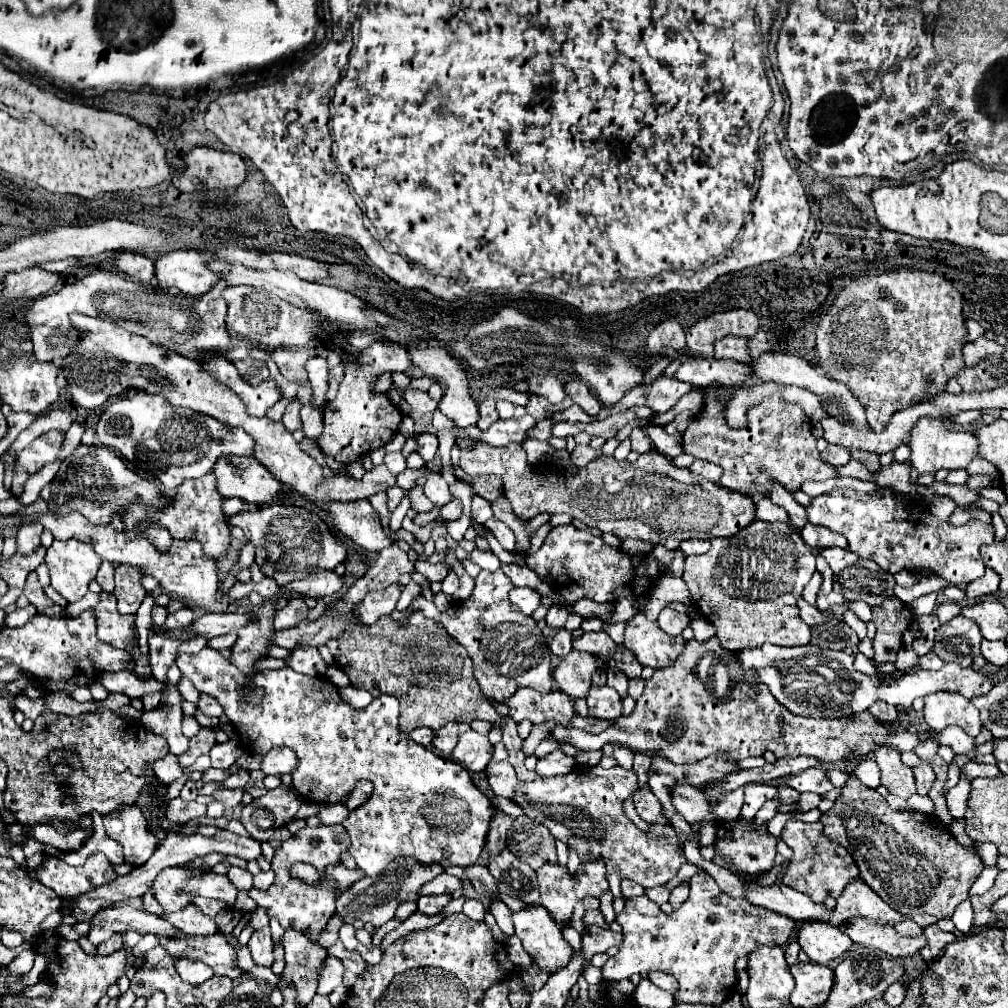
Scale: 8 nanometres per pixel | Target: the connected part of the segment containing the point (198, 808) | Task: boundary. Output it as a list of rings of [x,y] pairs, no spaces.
[[[173,798],[169,800],[167,804],[167,818],[177,822],[177,824],[185,824],[193,818],[199,818],[199,816],[205,816],[205,810],[207,806],[205,804],[199,804],[199,802],[185,802],[181,798]]]

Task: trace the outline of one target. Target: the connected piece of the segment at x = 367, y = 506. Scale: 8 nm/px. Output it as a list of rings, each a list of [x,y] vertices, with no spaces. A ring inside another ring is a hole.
[[[369,500],[331,502],[327,510],[333,516],[333,526],[367,552],[379,552],[395,542],[383,530],[381,518]]]

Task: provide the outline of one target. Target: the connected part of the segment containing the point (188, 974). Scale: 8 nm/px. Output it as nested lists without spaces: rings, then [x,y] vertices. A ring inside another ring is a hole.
[[[179,958],[175,962],[175,968],[181,974],[181,978],[187,980],[187,982],[191,982],[191,984],[201,984],[207,978],[213,976],[213,970],[209,966],[205,966],[203,962],[199,962],[199,960],[197,962],[191,962],[187,958]]]

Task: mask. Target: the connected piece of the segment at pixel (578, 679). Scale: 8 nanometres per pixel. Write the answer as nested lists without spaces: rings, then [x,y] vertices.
[[[571,652],[567,658],[559,660],[559,666],[553,672],[553,678],[567,696],[587,696],[591,686],[591,676],[597,670],[597,660],[589,652]]]

